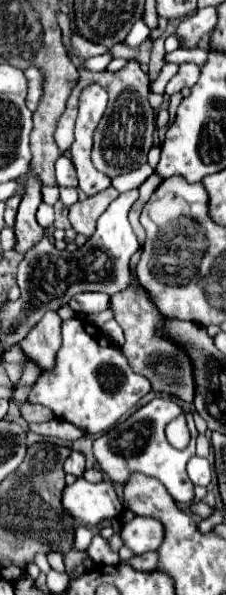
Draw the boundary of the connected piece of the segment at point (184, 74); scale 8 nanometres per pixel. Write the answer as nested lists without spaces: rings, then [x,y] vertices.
[[[184,63],[184,65],[180,65],[178,75],[168,81],[166,93],[174,95],[174,93],[178,93],[184,87],[192,87],[198,81],[198,77],[200,77],[200,67],[192,65],[192,63]]]

